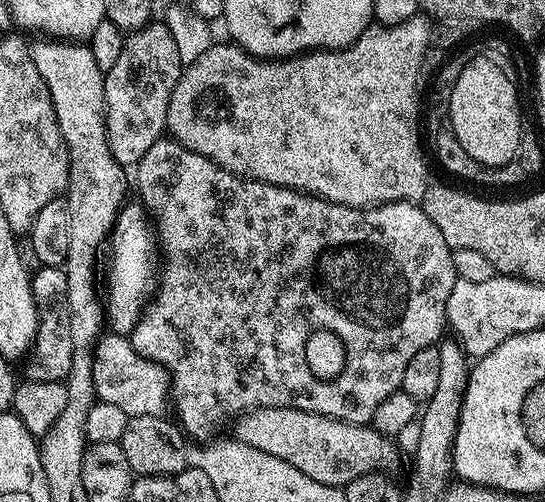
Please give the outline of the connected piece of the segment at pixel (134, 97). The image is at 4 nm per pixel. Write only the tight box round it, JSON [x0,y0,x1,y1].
[105,22,183,166]

